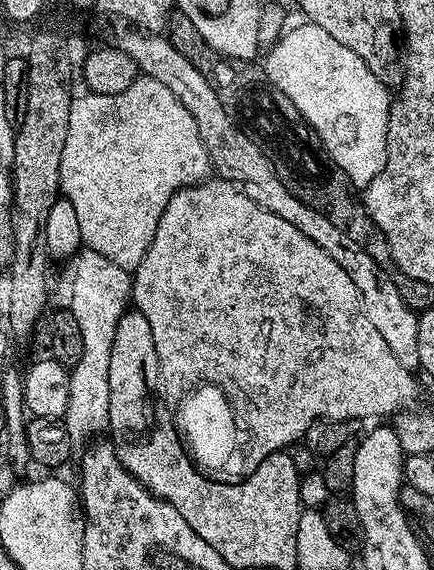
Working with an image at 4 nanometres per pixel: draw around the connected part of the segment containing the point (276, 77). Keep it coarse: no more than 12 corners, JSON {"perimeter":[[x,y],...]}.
{"perimeter":[[317,28],[287,29],[266,78],[364,188],[391,91]]}

